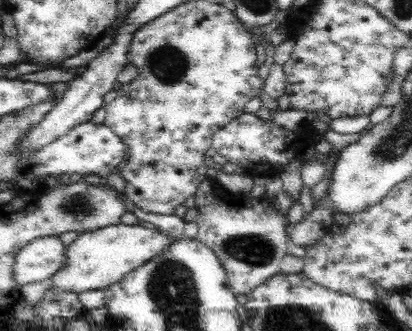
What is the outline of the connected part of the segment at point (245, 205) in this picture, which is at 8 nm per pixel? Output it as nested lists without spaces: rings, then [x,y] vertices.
[[[272,174],[266,177],[264,193],[260,193],[260,196],[237,195],[223,191],[215,178],[207,175],[193,195],[197,209],[195,239],[219,258],[226,272],[227,283],[236,295],[252,292],[272,275],[283,271],[291,225],[288,212],[276,204],[276,197],[282,192],[282,187],[281,177]]]

